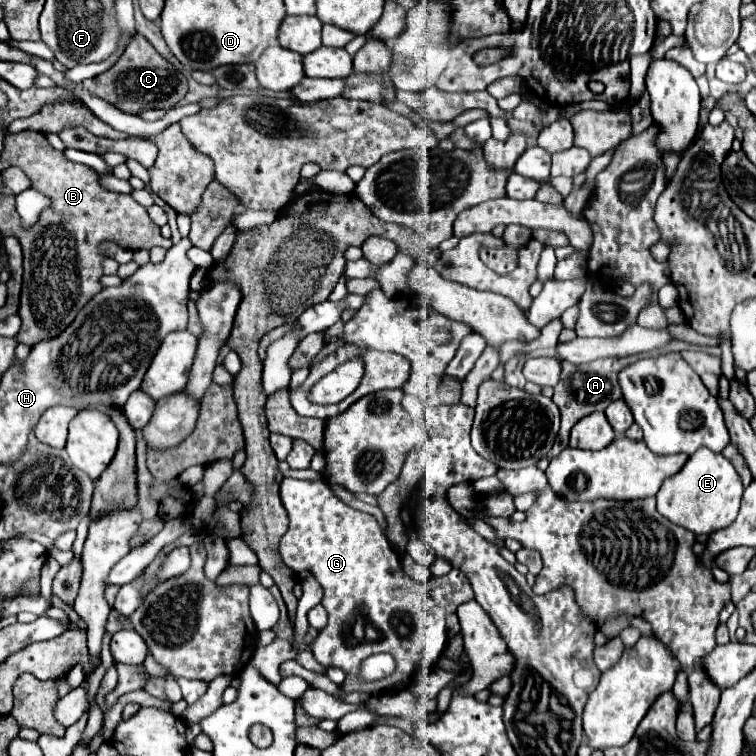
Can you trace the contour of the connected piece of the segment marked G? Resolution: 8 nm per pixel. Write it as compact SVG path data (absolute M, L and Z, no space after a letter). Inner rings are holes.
M284 478L280 482L280 500L288 512L290 532L280 538L280 556L284 564L294 570L296 574L308 572L312 574L318 584L324 588L322 606L328 612L328 624L318 632L314 642L308 646L312 656L324 666L342 668L348 678L344 686L348 690L362 690L368 694L382 694L406 688L414 676L414 672L426 670L436 664L442 650L446 648L448 632L446 632L446 614L456 612L456 608L464 602L474 598L470 584L466 584L466 576L460 570L450 570L448 576L442 576L434 582L420 584L402 572L398 554L392 550L390 542L382 534L378 522L364 512L358 512L338 500L332 488L324 482L310 482L310 480L292 480ZM388 652L396 660L396 672L390 678L378 682L358 682L358 666L370 654Z

